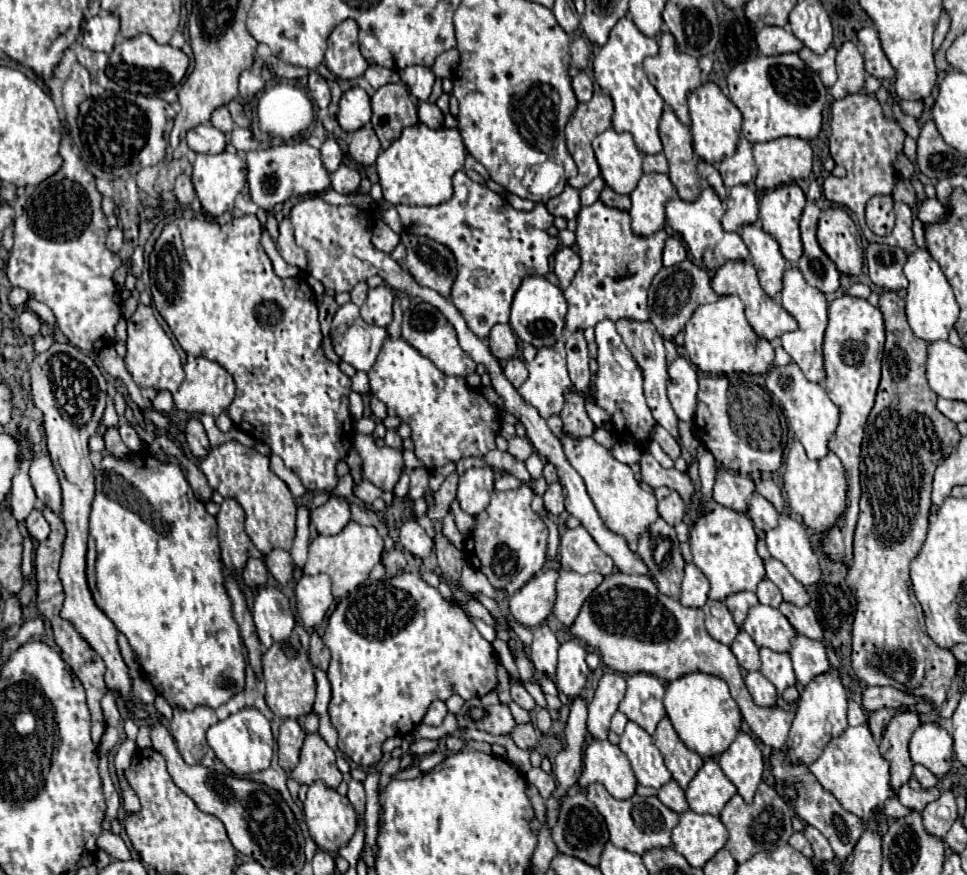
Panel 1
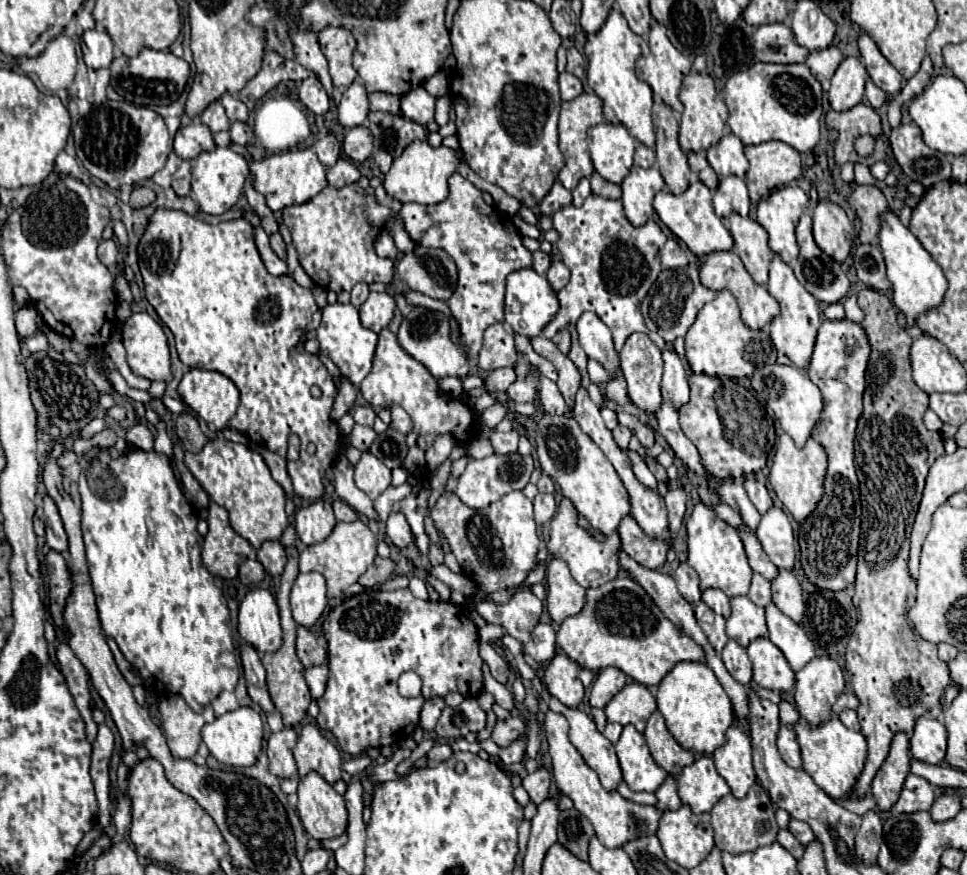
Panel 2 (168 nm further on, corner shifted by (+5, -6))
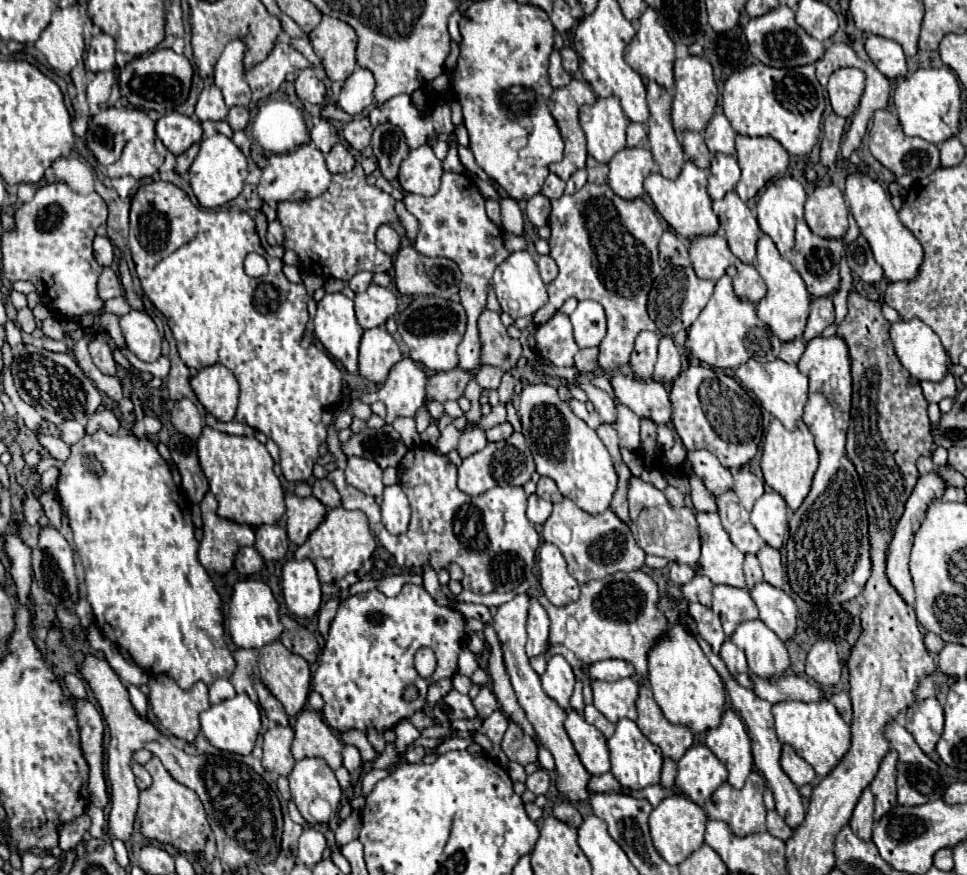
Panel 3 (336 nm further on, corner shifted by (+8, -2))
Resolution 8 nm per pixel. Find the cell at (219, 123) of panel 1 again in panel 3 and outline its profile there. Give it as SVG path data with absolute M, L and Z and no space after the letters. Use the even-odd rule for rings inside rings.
M208 85L202 89L198 103L196 103L196 115L200 121L220 121L226 119L228 107L222 99L222 93L216 85Z

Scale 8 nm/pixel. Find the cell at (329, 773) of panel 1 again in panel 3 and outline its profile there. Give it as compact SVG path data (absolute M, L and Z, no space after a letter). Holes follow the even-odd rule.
M304 709L294 725L292 755L296 761L304 757L322 757L336 771L342 765L342 743L322 721L320 713Z

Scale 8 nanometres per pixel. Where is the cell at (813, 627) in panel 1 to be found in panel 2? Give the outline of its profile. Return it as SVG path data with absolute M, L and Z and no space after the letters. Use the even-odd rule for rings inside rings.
M779 571L779 577L771 583L773 603L783 611L783 615L791 617L795 623L801 623L805 615L805 603L801 597L801 585L797 577L789 571Z

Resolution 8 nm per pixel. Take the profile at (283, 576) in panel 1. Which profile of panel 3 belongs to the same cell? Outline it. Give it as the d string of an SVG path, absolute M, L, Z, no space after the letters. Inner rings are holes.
M260 525L256 529L256 545L258 553L266 561L280 561L288 551L286 529L280 525Z

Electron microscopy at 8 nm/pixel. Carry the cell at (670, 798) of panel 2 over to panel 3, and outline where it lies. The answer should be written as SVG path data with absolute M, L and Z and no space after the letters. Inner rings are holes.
M664 759L664 767L662 767L662 779L660 779L660 785L662 787L672 787L672 783L674 783L674 779L676 779L676 761L672 761L672 759Z

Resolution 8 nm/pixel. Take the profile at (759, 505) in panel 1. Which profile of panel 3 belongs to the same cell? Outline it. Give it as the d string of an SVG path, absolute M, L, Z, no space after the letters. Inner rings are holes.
M698 449L698 451L688 451L688 461L692 463L694 473L702 479L702 483L706 485L706 489L714 495L732 489L734 479L730 475L730 471L726 467L720 465L720 461L716 459L716 455L712 455L710 451Z

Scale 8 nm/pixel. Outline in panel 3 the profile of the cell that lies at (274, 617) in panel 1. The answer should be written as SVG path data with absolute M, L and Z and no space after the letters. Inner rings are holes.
M244 579L234 585L228 613L228 631L236 647L242 649L260 649L266 643L272 643L282 633L282 623L278 619L278 603L272 595L272 589L258 579Z

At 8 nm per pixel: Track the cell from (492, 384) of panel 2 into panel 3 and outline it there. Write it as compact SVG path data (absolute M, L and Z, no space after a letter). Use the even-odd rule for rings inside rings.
M492 365L480 367L480 371L478 371L476 377L474 377L474 381L476 381L482 389L498 389L500 379L502 379L502 371L500 371L498 367L492 367Z

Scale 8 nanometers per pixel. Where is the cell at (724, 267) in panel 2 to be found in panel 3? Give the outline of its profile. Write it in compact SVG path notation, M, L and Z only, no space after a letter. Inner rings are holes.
M714 233L714 235L700 235L700 237L696 237L696 239L690 243L688 253L690 253L692 267L694 267L696 275L700 275L700 279L718 281L722 275L728 275L728 277L732 279L732 285L734 285L736 295L742 297L742 299L752 301L754 305L766 295L764 281L760 279L756 267L750 265L750 263L742 263L736 255L732 255L732 251L728 249L728 243L726 243L724 235L720 235L720 233Z

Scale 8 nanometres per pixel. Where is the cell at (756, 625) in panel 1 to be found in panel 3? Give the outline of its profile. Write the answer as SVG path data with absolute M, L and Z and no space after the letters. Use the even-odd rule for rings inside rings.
M714 585L712 589L712 609L720 615L724 633L730 637L738 623L756 619L758 611L752 603L748 589L736 589L728 585Z

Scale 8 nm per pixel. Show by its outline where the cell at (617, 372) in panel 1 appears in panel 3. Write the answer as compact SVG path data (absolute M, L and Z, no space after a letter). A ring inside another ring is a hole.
M580 301L576 311L570 315L570 321L580 347L596 347L606 335L606 315L596 301Z

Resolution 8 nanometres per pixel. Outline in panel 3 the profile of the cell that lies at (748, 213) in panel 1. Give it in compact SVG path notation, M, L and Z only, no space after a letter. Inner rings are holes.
M714 153L708 175L708 195L712 199L722 199L728 191L736 187L740 179L740 167L736 157Z

